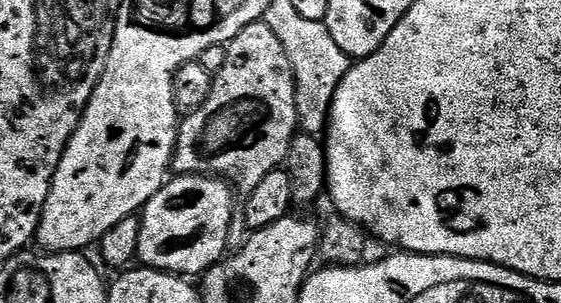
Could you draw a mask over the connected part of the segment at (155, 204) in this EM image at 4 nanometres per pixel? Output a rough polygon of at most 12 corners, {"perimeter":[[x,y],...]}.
{"perimeter":[[171,177],[140,211],[137,261],[201,276],[227,253],[235,191]]}

